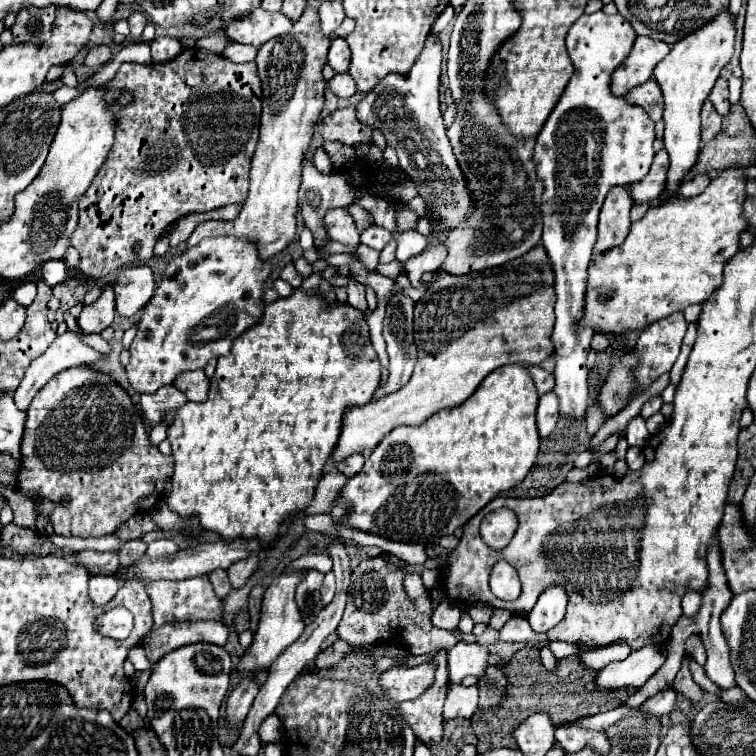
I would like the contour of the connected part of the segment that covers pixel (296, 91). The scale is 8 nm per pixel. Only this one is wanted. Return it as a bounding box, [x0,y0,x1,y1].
[187,7,331,259]

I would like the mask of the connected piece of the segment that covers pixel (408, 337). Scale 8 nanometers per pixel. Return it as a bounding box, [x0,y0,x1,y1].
[375,295,415,399]

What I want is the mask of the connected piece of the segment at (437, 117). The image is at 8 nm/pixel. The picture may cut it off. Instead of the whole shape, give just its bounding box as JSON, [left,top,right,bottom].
[357,35,473,225]

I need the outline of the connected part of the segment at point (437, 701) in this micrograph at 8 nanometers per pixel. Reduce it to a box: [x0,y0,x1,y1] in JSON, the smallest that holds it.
[401,651,449,745]

